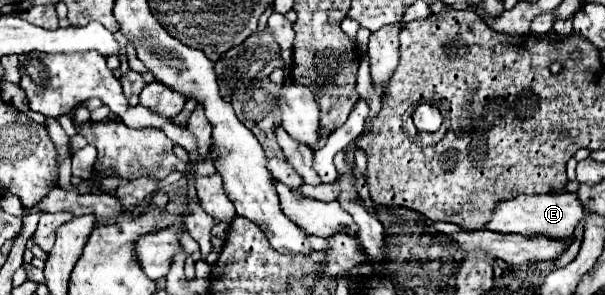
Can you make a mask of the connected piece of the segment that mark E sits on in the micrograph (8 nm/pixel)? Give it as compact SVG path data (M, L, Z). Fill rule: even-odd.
M574 192L564 194L540 194L540 196L516 196L508 202L500 202L494 218L486 226L492 232L502 234L522 234L522 236L552 236L552 238L566 238L572 236L582 214L582 204Z

